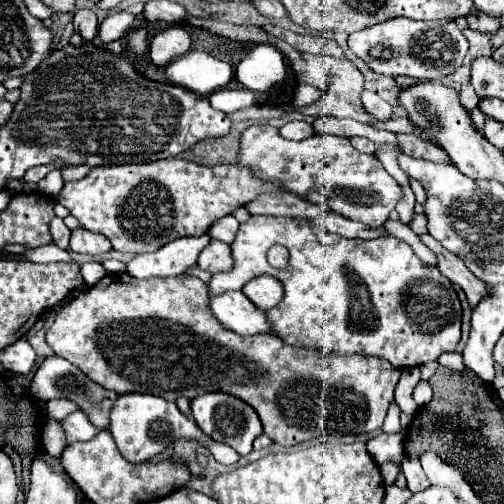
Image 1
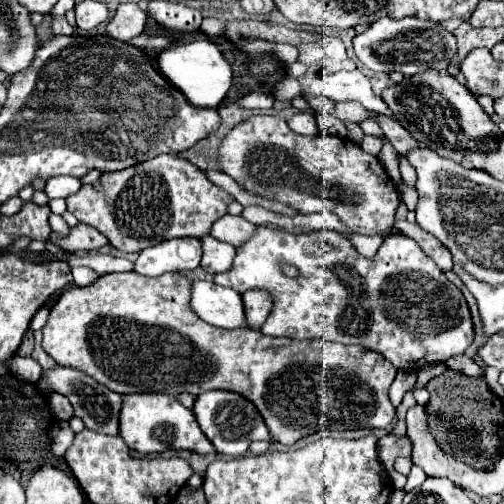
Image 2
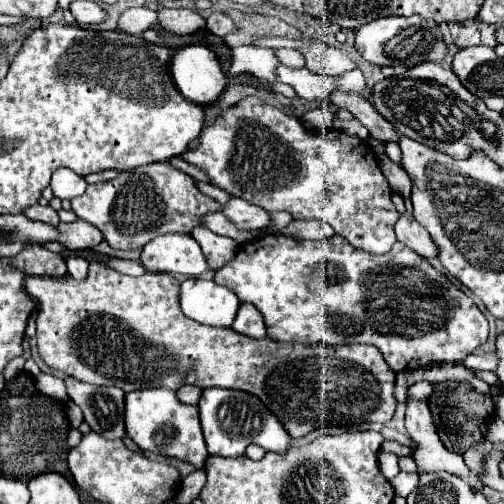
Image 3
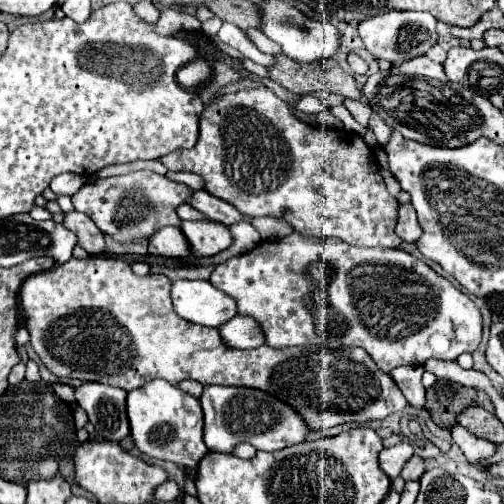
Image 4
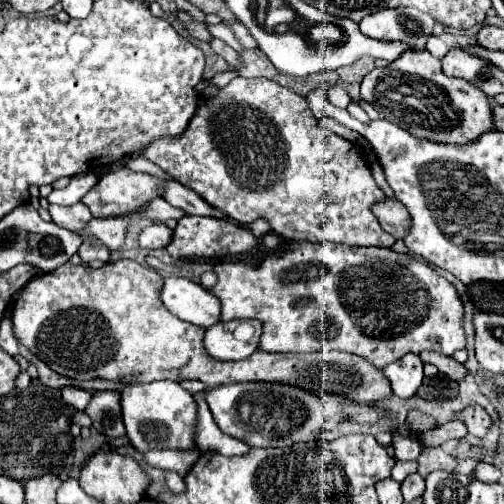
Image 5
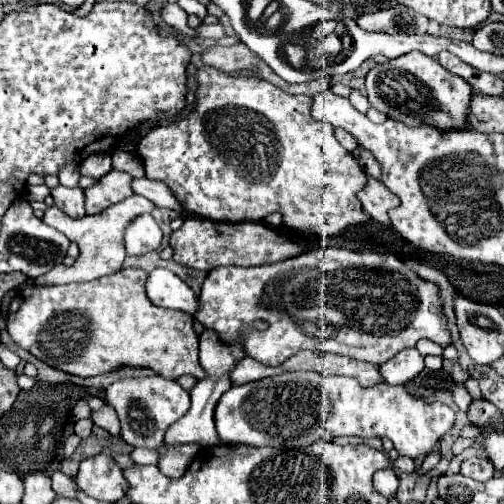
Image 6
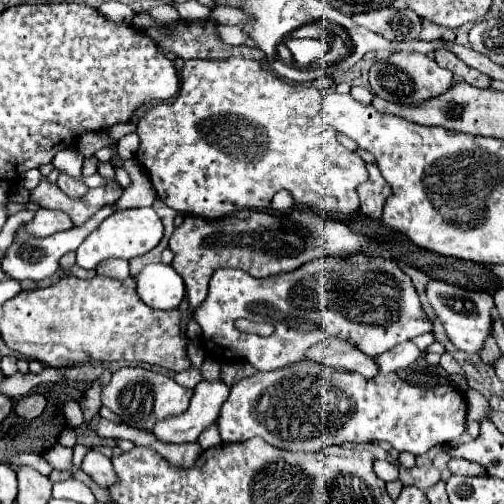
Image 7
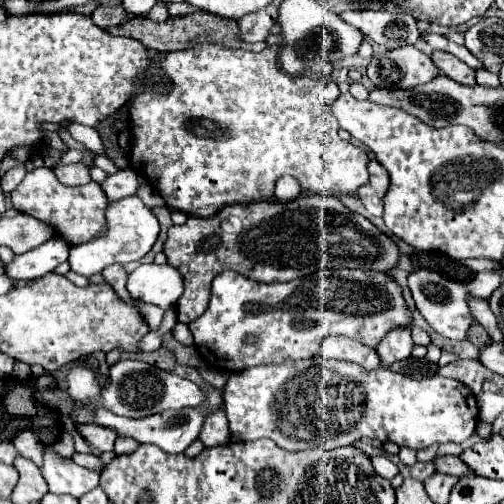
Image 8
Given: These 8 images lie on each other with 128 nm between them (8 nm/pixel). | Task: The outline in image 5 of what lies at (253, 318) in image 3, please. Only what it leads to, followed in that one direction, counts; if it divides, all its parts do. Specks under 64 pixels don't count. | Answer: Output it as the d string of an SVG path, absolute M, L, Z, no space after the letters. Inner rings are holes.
M258 320L218 322L206 330L204 346L216 360L240 360L256 352L262 334Z

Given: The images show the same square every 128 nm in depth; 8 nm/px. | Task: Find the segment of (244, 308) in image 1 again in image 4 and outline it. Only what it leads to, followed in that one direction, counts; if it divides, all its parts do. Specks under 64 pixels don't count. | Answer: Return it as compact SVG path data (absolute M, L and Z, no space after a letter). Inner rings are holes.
M176 280L172 302L180 318L200 326L222 326L236 316L236 300L206 280Z

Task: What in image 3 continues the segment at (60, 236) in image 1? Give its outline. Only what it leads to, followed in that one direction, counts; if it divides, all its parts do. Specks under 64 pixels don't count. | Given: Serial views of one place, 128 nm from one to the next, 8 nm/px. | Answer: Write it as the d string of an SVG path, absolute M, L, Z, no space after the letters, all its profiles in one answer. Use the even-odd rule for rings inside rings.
M37 203L28 207L24 211L24 214L31 220L45 222L54 226L57 226L60 223L57 211L49 205L42 206Z

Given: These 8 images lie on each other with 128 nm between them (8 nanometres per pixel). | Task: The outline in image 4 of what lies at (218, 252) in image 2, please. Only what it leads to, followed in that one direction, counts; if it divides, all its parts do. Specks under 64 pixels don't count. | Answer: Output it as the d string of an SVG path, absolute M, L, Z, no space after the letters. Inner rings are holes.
M182 222L182 232L196 256L214 256L232 244L228 226L218 222Z

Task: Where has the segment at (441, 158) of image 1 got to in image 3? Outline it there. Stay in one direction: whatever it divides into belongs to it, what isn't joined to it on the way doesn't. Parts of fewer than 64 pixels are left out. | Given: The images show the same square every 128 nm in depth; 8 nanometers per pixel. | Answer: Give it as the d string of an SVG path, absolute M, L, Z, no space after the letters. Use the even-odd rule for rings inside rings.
M334 92L330 96L330 102L336 104L338 108L346 108L348 112L352 112L354 118L358 118L370 130L370 138L384 140L384 142L396 142L396 144L400 142L398 130L392 124L388 124L388 120L368 100L356 94Z

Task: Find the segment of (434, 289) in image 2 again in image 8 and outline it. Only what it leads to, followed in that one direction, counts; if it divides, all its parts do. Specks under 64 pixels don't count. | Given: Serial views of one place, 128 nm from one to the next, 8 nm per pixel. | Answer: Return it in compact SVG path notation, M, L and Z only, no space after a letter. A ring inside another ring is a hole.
M340 268L328 270L326 274L314 274L308 278L296 278L290 282L256 282L238 272L226 270L214 278L212 296L206 312L188 324L196 350L200 358L220 372L240 372L250 366L258 364L282 364L292 360L304 360L318 354L318 348L324 336L348 336L358 340L370 348L376 348L378 342L396 328L410 328L412 326L412 312L402 296L402 286L390 276L390 272L374 272L374 270L360 270L360 268ZM386 286L386 294L384 288ZM382 288L382 290L380 290ZM242 336L256 336L250 344Z

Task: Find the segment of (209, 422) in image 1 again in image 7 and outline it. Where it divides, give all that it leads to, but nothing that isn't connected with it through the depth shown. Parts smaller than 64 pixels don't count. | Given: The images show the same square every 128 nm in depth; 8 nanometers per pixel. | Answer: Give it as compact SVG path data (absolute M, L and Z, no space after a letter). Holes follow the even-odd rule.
M302 360L278 370L258 372L240 384L234 384L226 404L218 416L218 430L222 442L244 442L254 436L264 438L268 444L282 450L300 450L300 452L318 452L318 448L330 444L346 442L378 442L386 440L398 452L406 450L416 456L428 452L434 446L452 442L464 434L466 422L466 400L450 384L422 390L418 386L406 384L398 374L378 374L372 380L366 380L360 374L324 368L312 360Z

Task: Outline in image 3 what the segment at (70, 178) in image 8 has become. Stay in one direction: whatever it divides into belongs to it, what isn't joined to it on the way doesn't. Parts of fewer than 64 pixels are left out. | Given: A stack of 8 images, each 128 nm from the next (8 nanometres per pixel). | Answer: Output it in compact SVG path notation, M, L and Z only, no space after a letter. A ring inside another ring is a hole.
M76 220L72 224L58 224L58 232L60 238L58 242L68 248L68 250L86 250L86 248L94 248L98 246L104 238L102 234L96 230L96 226L84 222L84 220Z

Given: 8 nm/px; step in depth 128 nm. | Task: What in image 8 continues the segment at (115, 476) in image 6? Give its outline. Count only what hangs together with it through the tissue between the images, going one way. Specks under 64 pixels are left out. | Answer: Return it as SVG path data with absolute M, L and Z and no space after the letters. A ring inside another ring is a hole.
M74 452L72 460L74 460L78 466L82 466L82 468L86 468L86 470L92 470L92 472L102 472L102 470L104 470L102 460L100 460L98 456L94 456L94 454L78 454L78 452Z

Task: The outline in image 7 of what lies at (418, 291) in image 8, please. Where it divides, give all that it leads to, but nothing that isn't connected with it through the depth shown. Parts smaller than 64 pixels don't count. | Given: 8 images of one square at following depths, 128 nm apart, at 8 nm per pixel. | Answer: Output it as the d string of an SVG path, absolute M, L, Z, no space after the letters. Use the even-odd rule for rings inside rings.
M438 280L430 282L426 292L428 292L428 300L430 300L432 308L436 310L436 314L440 316L440 320L442 320L446 332L448 332L450 342L462 352L480 354L480 350L484 348L486 338L492 332L492 322L494 322L494 316L492 316L494 300L492 300L492 294L470 292L470 290L464 290L464 288L458 288L458 286L450 286L450 284L438 282Z

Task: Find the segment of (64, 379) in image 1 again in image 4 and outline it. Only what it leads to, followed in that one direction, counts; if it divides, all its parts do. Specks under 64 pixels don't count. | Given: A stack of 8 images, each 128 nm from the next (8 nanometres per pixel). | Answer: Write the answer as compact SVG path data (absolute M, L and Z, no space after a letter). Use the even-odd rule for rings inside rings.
M84 382L74 388L80 408L86 410L96 434L110 442L120 442L130 434L126 418L126 392L108 384Z

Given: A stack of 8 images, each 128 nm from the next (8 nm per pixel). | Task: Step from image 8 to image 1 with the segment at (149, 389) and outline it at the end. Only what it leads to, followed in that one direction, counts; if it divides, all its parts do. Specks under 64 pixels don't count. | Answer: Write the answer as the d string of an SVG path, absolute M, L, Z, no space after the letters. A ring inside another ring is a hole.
M120 394L110 410L108 432L112 434L116 446L120 448L120 454L132 464L140 464L154 458L170 444L174 444L178 438L194 438L202 442L204 446L210 448L212 456L220 464L230 466L240 460L240 454L234 448L228 448L228 444L220 444L220 442L216 444L212 442L212 438L204 436L204 432L200 432L200 428L196 428L196 424L188 416L184 416L174 402L166 402L164 398L152 394Z

